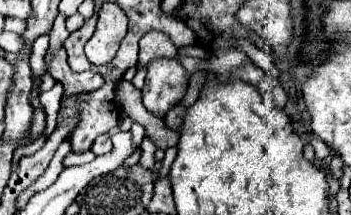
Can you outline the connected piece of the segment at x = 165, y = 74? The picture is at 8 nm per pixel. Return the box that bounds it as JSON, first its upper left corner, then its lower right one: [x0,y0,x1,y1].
[142,59,188,119]

